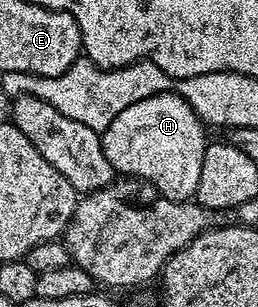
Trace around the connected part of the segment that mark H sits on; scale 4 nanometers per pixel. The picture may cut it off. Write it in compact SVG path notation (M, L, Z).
M174 91L163 92L160 96L145 98L141 102L133 102L109 122L109 126L101 134L105 158L115 167L116 173L128 172L131 176L140 176L143 180L151 180L153 187L159 191L158 195L164 200L187 202L194 197L197 182L201 179L201 164L203 155L209 143L208 129L199 115L195 113L188 100Z

